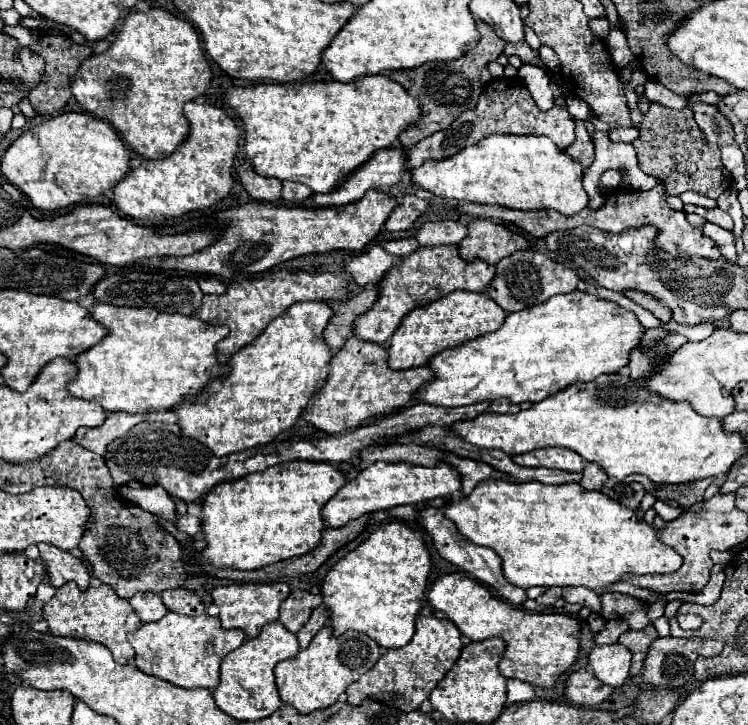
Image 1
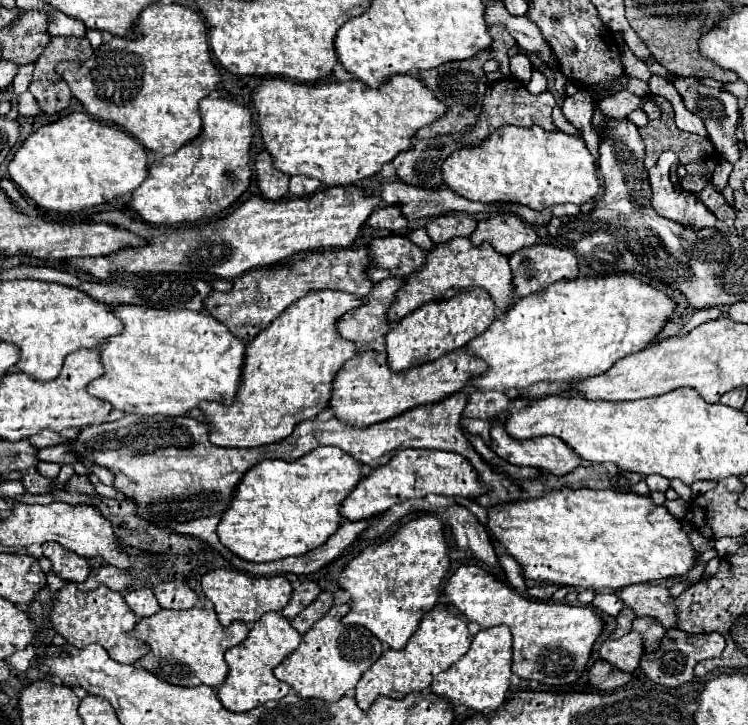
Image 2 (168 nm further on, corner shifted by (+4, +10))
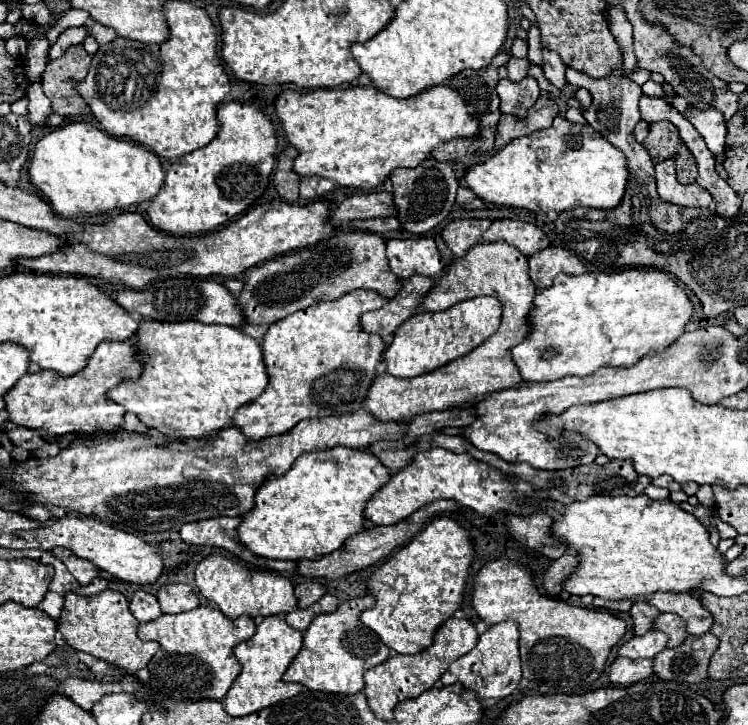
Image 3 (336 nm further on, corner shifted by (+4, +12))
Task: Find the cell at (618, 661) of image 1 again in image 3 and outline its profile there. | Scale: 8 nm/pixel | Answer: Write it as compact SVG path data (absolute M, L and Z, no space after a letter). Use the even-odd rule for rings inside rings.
M649 630L643 636L633 636L629 642L625 642L623 646L617 648L619 656L627 656L627 658L655 658L655 654L659 654L665 648L667 636L663 632L657 630Z

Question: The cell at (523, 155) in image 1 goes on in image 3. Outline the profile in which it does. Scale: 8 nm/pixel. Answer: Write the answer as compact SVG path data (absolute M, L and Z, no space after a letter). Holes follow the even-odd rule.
M557 116L547 130L513 138L495 156L465 172L467 188L485 202L531 212L569 210L575 206L615 208L625 192L627 164L623 152L603 140L589 124L577 126Z

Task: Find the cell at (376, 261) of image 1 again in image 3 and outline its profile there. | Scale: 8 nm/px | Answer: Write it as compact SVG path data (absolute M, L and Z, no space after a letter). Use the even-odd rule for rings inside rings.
M431 236L389 240L387 258L389 258L389 272L393 272L399 278L407 278L413 274L437 278L445 268L445 262L441 260Z

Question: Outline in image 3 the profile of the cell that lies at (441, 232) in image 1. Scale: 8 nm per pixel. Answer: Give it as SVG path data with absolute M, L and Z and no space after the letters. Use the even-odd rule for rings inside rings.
M453 220L443 228L441 238L455 256L461 256L481 242L481 236L489 226L491 220Z

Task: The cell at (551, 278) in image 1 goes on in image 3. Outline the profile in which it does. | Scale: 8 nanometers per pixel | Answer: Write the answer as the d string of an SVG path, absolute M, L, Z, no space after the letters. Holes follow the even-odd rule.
M549 246L529 258L529 276L537 290L549 288L553 284L553 278L561 272L583 274L585 266L573 252L561 246Z

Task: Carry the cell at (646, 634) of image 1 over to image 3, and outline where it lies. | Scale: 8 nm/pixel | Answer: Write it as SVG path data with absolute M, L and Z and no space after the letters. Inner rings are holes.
M659 614L655 620L653 620L653 628L655 630L659 630L659 632L663 632L663 634L667 634L667 648L675 648L675 646L679 646L683 640L685 640L685 636L687 636L687 632L685 632L685 622L677 616L677 614Z

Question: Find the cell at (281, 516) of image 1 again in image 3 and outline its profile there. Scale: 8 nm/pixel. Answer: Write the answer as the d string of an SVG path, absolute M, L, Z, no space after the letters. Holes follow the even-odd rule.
M335 446L335 448L329 448L329 450L305 452L305 454L301 454L301 456L295 460L295 464L291 466L289 472L285 472L283 476L269 474L269 476L263 480L263 484L261 484L261 486L257 488L257 492L255 492L255 506L253 506L249 512L245 512L245 514L239 516L239 518L241 518L241 524L237 526L237 538L241 540L241 544L243 544L251 554L261 556L261 558L271 558L271 560L303 560L303 558L313 560L313 558L317 558L317 556L329 554L329 552L333 552L333 550L339 550L339 548L345 544L347 538L351 538L353 534L357 534L357 532L361 532L361 530L365 528L365 518L363 518L365 502L377 492L377 488L381 488L381 486L389 480L389 476L391 476L391 472L389 472L389 470L379 462L379 458L377 458L375 454L371 454L371 452L361 452L361 450L353 450L353 448L347 448L347 446Z

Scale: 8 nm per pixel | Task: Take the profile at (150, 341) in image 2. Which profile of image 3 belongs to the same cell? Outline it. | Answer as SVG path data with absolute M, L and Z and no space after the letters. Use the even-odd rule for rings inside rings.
M141 320L133 344L139 348L137 352L141 360L141 376L135 380L123 380L121 384L113 386L107 396L113 402L125 406L127 412L133 412L143 424L163 432L165 436L207 438L223 426L231 426L233 412L239 406L255 400L267 386L267 372L259 342L231 326L201 324L197 320Z

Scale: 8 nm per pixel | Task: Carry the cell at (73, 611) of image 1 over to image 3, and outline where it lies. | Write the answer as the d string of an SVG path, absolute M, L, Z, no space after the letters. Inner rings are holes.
M105 590L95 596L79 596L75 592L65 594L65 606L59 616L59 632L63 634L65 642L75 648L83 650L99 660L105 660L109 664L115 664L129 674L137 672L139 668L145 668L151 656L159 650L159 644L155 642L143 642L137 638L139 622L129 612L129 602L121 592Z

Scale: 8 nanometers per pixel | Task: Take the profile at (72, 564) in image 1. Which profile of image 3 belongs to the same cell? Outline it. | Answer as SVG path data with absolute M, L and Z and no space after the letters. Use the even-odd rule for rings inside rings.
M53 548L51 550L53 552L53 556L55 558L59 558L65 566L67 566L67 570L79 580L79 584L89 584L99 572L97 572L97 568L95 568L95 564L91 564L91 562L87 562L87 560L83 560L83 558L79 558L79 556L75 556L71 550L67 550L67 548Z

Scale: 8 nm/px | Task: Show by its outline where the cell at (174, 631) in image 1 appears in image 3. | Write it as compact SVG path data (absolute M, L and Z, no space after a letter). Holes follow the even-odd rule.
M199 606L199 608L183 612L183 614L161 614L157 620L151 620L151 622L145 622L139 626L141 640L155 640L163 648L147 664L147 668L151 672L149 682L155 690L159 690L175 700L203 700L203 698L221 700L227 694L227 690L231 688L237 674L241 672L239 662L231 656L233 648L239 642L251 638L253 634L255 634L255 624L249 616L239 616L237 620L229 620L217 608L211 608L211 606Z

